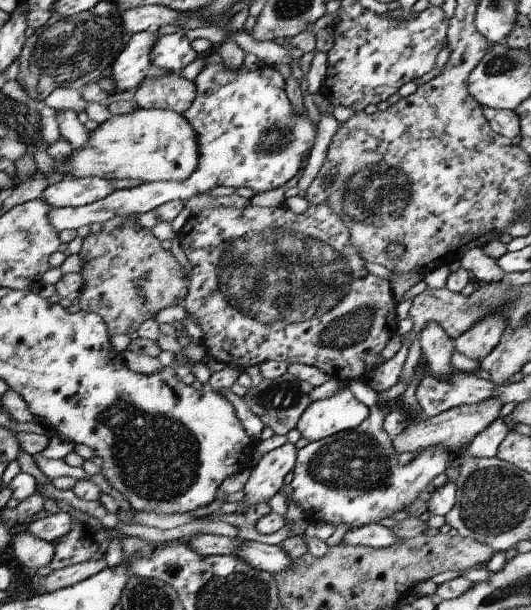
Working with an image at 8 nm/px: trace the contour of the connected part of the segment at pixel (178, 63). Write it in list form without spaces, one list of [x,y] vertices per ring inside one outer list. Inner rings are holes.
[[[175,32],[158,36],[149,55],[155,67],[178,73],[195,59],[196,53],[190,48],[190,42],[186,40],[184,33]]]

